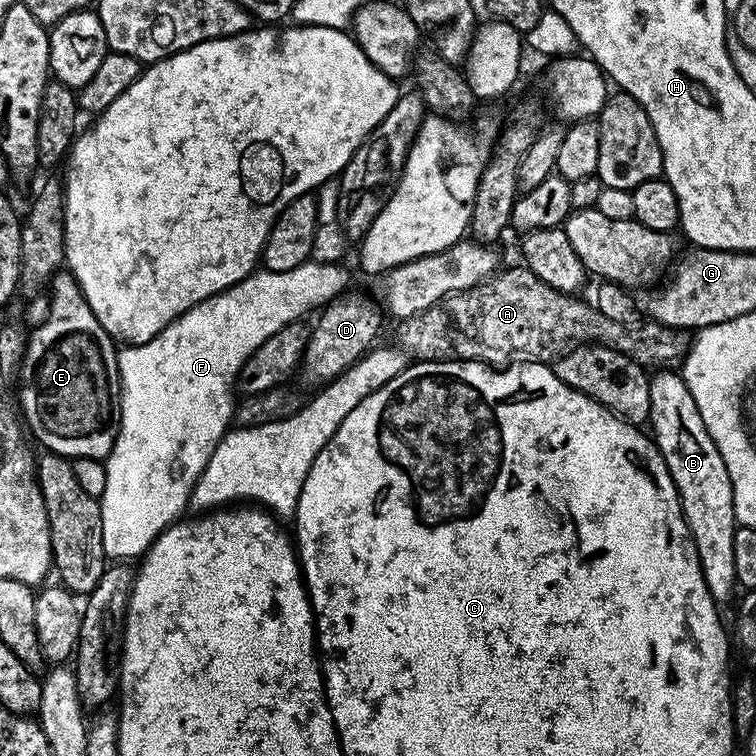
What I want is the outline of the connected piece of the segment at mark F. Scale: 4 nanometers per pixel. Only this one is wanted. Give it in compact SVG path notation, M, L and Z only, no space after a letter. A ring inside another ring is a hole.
M309 259L308 263L302 266L294 266L294 270L282 270L281 272L270 272L257 270L252 272L242 282L230 286L225 292L217 296L211 296L196 304L190 310L186 310L177 320L170 322L150 342L145 344L129 344L121 347L116 353L118 358L118 370L120 371L120 432L112 447L112 453L107 456L104 469L106 470L106 490L98 498L100 501L100 513L102 514L102 550L105 557L112 562L132 562L143 557L150 545L156 541L171 524L177 523L185 515L184 507L189 507L192 499L192 491L198 482L198 478L206 470L206 462L210 462L210 454L218 446L218 442L229 431L234 420L234 395L232 388L237 387L240 379L242 366L246 366L246 358L266 342L266 338L274 338L282 326L293 322L300 322L305 319L307 312L315 313L321 306L332 303L345 291L348 284L348 272L343 268L343 263L320 263Z

